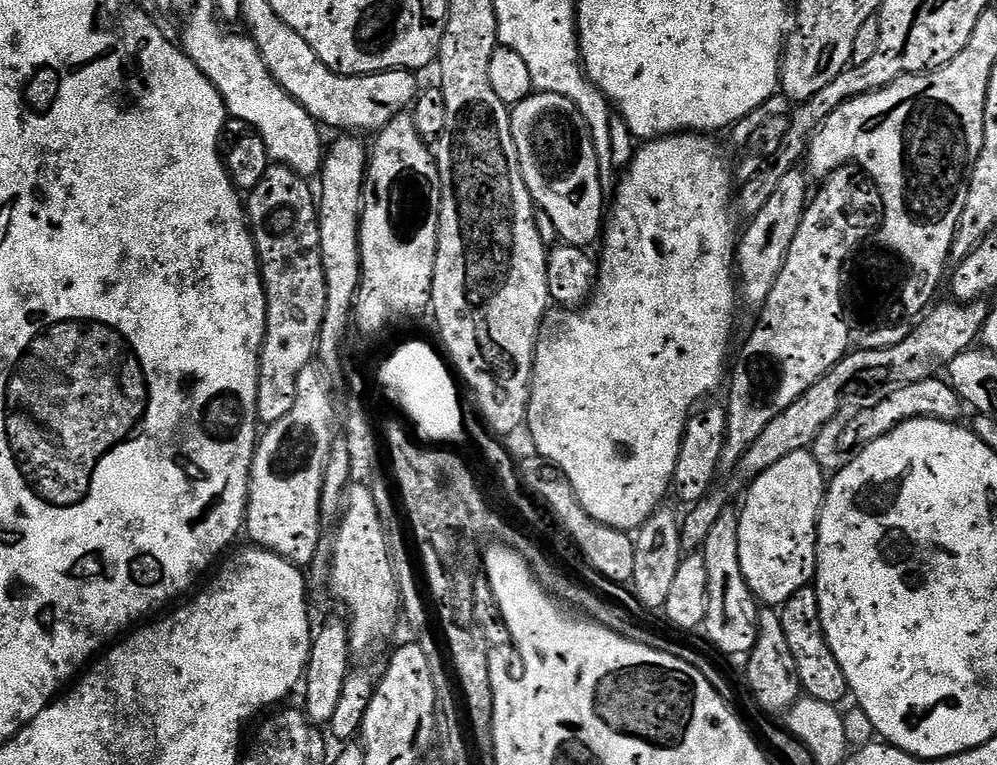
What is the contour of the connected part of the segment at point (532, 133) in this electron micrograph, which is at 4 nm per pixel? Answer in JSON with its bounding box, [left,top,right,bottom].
[511,91,606,249]

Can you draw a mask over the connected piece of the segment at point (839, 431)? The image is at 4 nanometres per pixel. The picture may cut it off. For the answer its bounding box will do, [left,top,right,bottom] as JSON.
[810,378,966,470]

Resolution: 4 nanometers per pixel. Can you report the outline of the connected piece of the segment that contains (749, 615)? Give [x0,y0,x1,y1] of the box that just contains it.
[702,510,761,656]

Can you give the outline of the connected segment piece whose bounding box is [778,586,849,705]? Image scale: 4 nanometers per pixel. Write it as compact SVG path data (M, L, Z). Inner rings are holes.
M815 587L795 592L779 609L778 615L786 642L790 642L790 654L794 654L801 689L807 695L818 698L818 702L839 705L840 699L849 695L848 683L846 674L842 674L842 666L838 666L838 658L834 658L824 637Z

